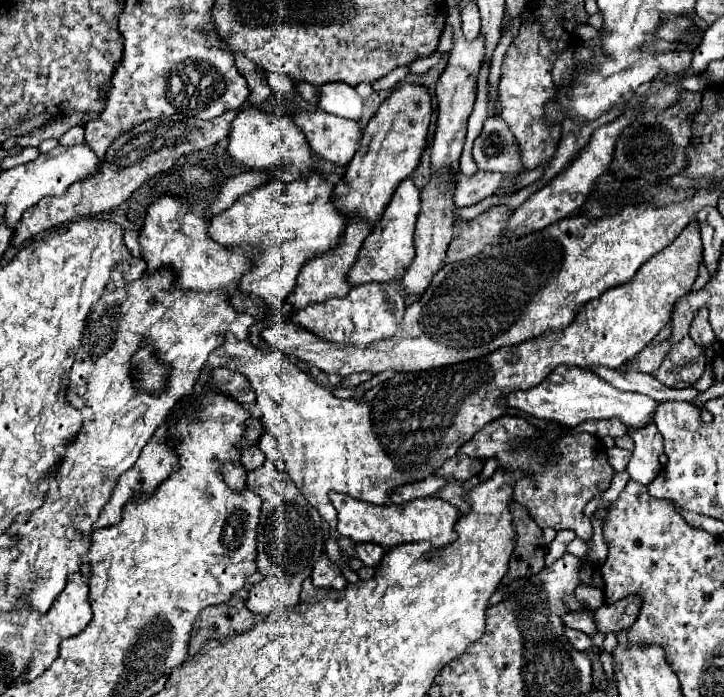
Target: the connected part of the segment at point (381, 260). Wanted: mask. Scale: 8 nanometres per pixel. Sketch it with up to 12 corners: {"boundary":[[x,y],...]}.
{"boundary":[[396,188],[348,272],[352,286],[390,282],[414,260],[420,190]]}

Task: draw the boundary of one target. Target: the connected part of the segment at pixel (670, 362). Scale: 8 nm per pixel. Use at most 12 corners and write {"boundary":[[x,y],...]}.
{"boundary":[[690,336],[674,344],[654,374],[668,388],[696,384],[706,354]]}

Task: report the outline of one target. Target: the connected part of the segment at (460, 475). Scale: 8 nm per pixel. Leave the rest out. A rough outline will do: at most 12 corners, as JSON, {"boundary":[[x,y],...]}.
{"boundary":[[466,454],[446,460],[436,474],[464,480],[480,474],[482,460]]}

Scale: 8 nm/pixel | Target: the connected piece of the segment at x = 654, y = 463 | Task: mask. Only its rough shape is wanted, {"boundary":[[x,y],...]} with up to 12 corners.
{"boundary":[[654,424],[630,432],[632,458],[626,466],[638,484],[662,470],[662,436]]}

